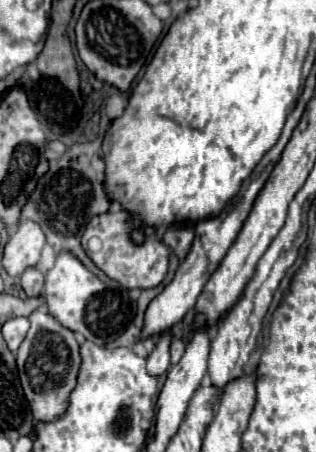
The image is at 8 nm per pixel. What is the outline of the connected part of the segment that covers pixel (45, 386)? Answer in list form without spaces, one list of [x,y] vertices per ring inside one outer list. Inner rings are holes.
[[[34,311],[30,317],[30,331],[16,353],[18,375],[24,395],[30,403],[36,421],[56,421],[66,407],[72,389],[76,387],[76,377],[80,371],[80,345],[76,335],[62,327],[52,315]]]

